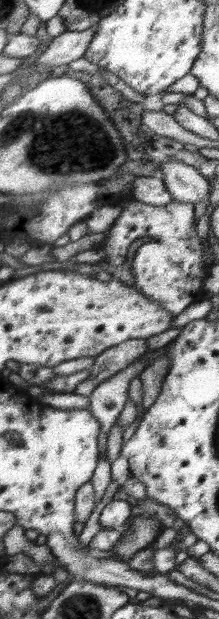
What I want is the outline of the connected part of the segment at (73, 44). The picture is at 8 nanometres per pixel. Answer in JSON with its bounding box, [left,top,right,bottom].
[35,26,96,71]

